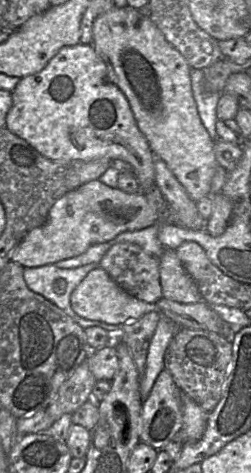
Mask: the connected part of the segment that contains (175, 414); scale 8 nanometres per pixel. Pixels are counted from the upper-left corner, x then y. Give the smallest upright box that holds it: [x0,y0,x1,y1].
[140,369,183,451]

